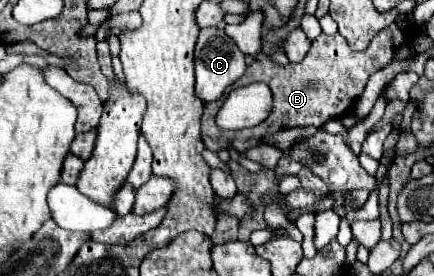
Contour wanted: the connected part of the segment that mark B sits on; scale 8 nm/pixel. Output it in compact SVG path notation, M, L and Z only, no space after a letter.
M392 23L390 27L382 29L374 37L370 47L362 53L354 53L352 49L348 49L346 39L340 33L320 35L318 39L314 39L312 47L302 63L276 65L264 53L260 53L258 59L246 69L246 73L236 83L248 85L252 81L264 81L272 89L272 95L274 95L272 113L268 115L266 121L262 121L256 127L242 129L242 131L224 131L216 125L216 113L220 111L220 99L216 103L206 103L204 115L202 115L202 141L204 141L206 149L210 149L210 151L236 149L242 153L250 147L260 145L264 137L274 135L278 131L284 131L290 127L300 127L300 125L322 127L330 119L342 117L348 109L354 107L354 101L362 95L368 77L392 61L396 49L406 43L406 37L408 37L406 31L400 29L396 23Z

